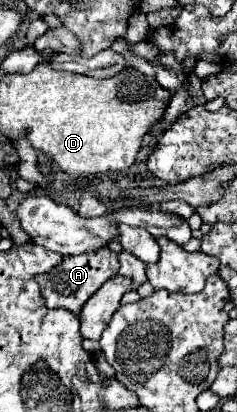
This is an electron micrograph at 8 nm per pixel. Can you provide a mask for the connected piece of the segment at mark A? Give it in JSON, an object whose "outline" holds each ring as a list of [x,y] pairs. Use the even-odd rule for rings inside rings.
{"outline":[[[108,247],[100,251],[88,251],[82,255],[66,255],[50,273],[38,277],[38,285],[42,285],[42,297],[48,309],[68,309],[78,313],[82,305],[96,293],[110,277],[118,273],[118,255],[112,253]]]}

